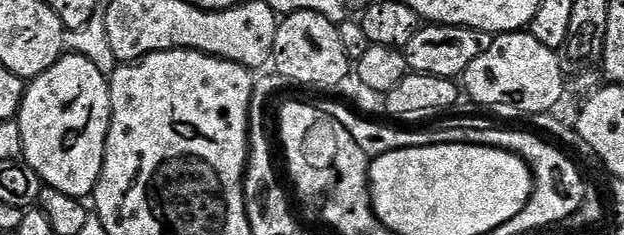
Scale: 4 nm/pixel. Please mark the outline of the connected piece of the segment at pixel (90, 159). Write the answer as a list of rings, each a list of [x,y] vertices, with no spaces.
[[[64,53],[45,73],[26,84],[23,103],[19,106],[17,120],[20,127],[22,158],[28,167],[39,175],[40,184],[69,193],[69,197],[86,200],[94,196],[95,186],[101,177],[105,141],[111,124],[111,84],[106,74],[99,72],[100,64],[87,59],[82,53]]]

